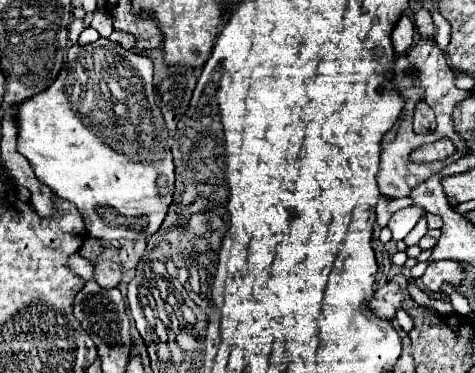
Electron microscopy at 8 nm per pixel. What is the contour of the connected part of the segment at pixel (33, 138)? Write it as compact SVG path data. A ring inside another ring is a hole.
M99 39L91 45L79 47L73 45L67 53L67 61L57 77L57 81L41 95L21 103L17 107L17 123L19 123L19 153L23 153L29 163L35 169L35 175L41 183L49 185L51 189L55 189L55 193L67 201L71 201L73 205L77 205L77 209L81 211L81 215L85 217L85 225L89 229L89 235L95 239L103 239L103 241L115 241L115 239L147 239L153 233L157 233L157 229L161 227L167 209L173 201L173 181L175 181L175 167L173 167L173 157L171 157L171 149L169 149L169 131L165 127L161 109L155 103L155 95L153 95L153 63L147 57L141 57L133 51L125 51L121 49L117 43L111 43L109 39Z

